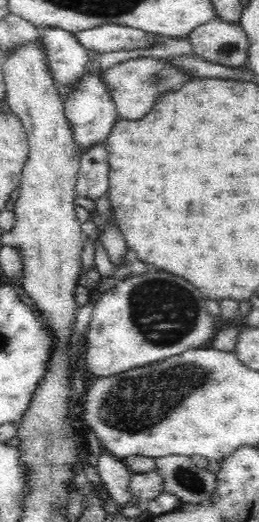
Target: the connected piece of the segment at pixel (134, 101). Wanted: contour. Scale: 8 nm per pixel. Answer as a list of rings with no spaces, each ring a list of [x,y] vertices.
[[[151,57],[127,59],[104,71],[104,80],[111,99],[115,102],[118,118],[129,120],[138,120],[143,117],[155,105],[155,101],[161,93],[175,91],[193,78],[195,77],[178,69],[168,59]]]

